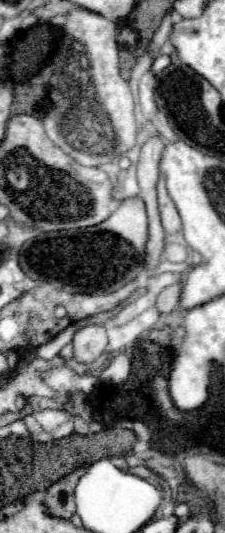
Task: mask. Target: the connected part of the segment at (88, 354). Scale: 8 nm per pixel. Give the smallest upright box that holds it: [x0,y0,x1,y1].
[74,325,108,363]

